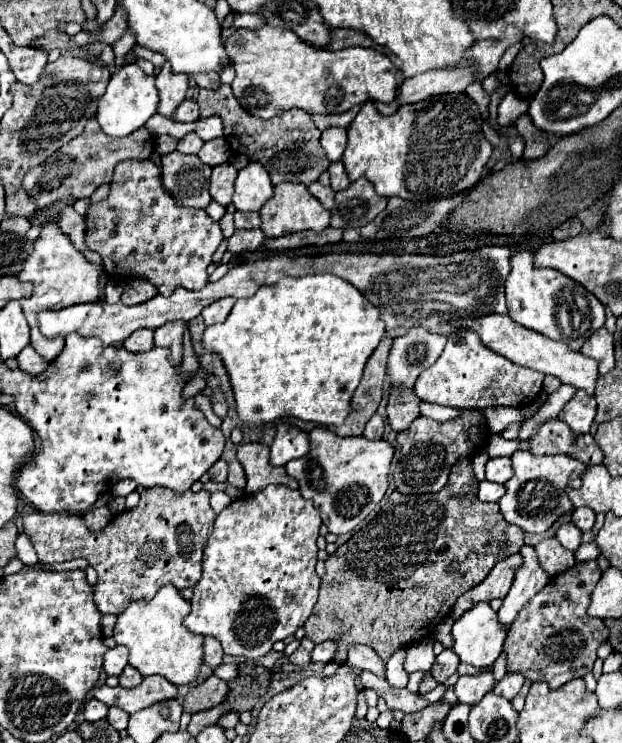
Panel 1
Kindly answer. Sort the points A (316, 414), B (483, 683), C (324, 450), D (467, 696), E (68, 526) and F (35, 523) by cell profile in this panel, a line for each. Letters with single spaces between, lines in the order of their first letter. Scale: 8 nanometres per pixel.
A
B D
C
E F

